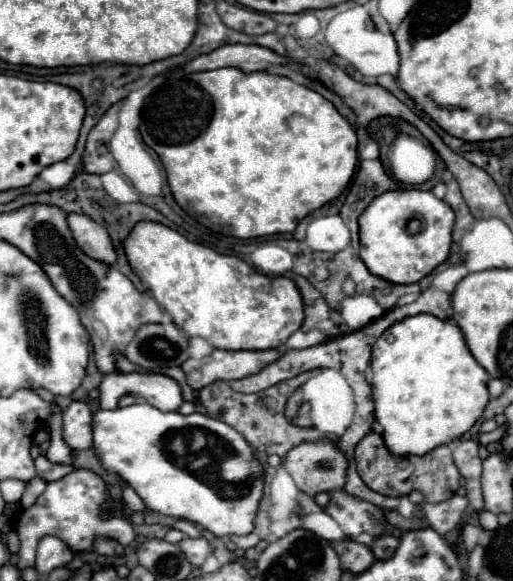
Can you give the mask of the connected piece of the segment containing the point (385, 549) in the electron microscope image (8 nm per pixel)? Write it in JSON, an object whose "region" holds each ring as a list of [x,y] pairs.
{"region":[[[379,536],[375,540],[375,544],[371,546],[371,550],[373,550],[377,560],[387,560],[387,558],[391,558],[395,554],[397,546],[399,546],[397,538],[393,538],[393,536]]]}

